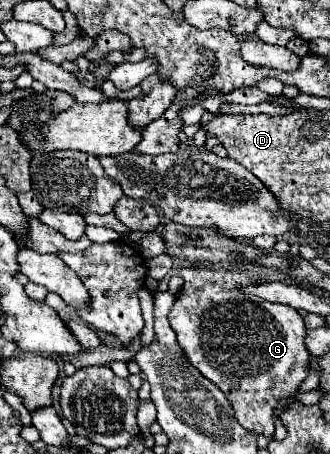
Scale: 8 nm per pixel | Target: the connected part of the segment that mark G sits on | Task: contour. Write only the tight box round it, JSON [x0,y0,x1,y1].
[168,268,310,438]

